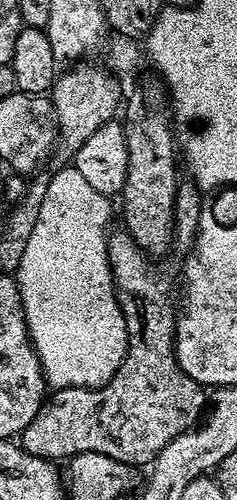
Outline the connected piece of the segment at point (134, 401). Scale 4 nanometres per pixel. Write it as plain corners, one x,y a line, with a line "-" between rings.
115,230
109,234
107,256
113,273
113,289
117,291
117,303
125,321
125,358
119,364
115,376
111,376
111,380
104,386
62,386
46,397
39,412
35,412
31,424
27,424
27,428
19,435
20,446
32,456
68,460
75,454
99,452
120,462
149,464
158,452
167,448
171,440
175,440
175,436
198,425
206,409
206,391
198,382
191,380
191,376
187,376
187,372
183,372
177,363
175,302
174,299
173,302
169,299
169,282
165,279
164,272
153,263
156,261
150,255
139,249
128,230

